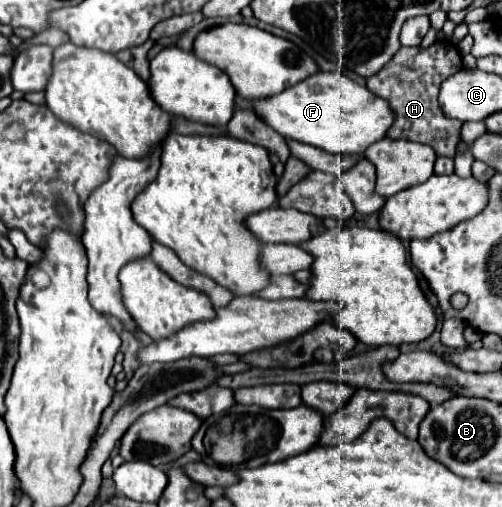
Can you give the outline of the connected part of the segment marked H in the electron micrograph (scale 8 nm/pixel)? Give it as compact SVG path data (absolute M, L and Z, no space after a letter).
M436 41L428 49L420 51L418 47L400 47L400 51L394 55L394 59L382 67L382 71L368 79L368 89L388 101L394 113L394 123L388 129L390 139L408 139L418 141L434 147L438 155L454 157L456 145L458 145L458 131L460 121L446 119L438 107L438 91L444 79L448 75L454 75L462 69L462 57L454 43L450 41Z

